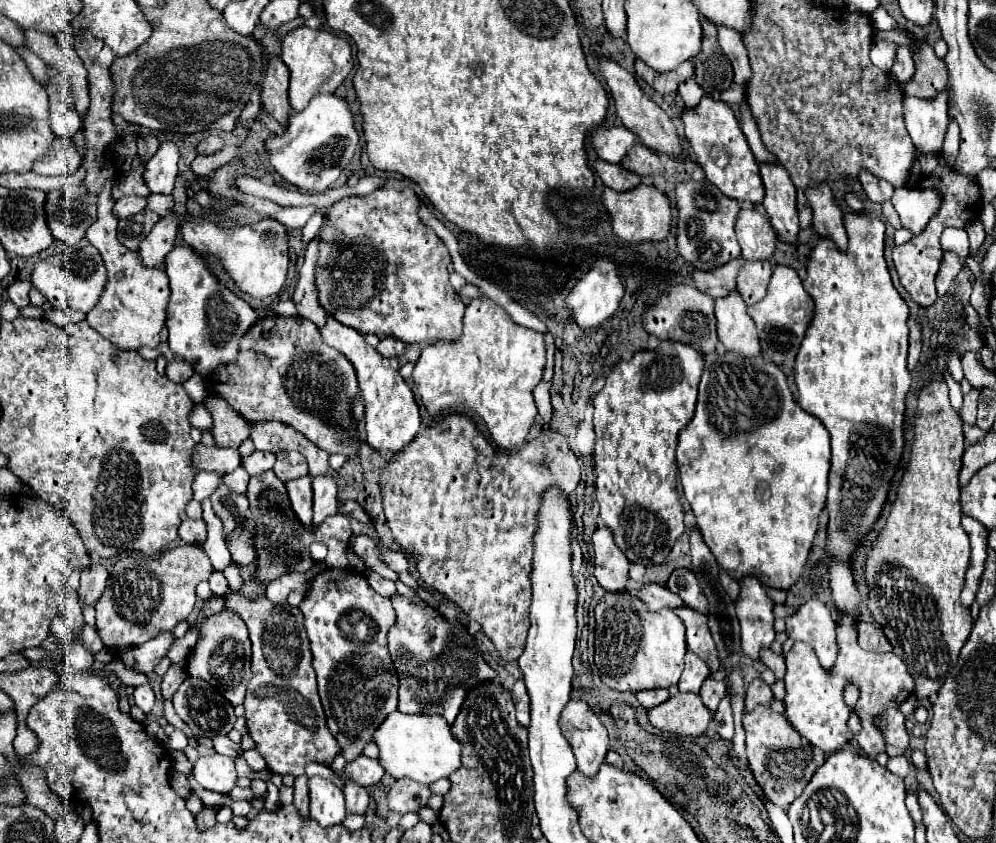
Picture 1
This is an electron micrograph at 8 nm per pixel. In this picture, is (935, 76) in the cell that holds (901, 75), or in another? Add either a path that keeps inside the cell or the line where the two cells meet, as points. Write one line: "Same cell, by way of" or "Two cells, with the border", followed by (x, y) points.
Two cells, with the border (898, 46), (905, 46), (911, 50), (911, 55), (915, 66), (915, 72), (912, 81), (909, 81), (905, 84), (900, 84)

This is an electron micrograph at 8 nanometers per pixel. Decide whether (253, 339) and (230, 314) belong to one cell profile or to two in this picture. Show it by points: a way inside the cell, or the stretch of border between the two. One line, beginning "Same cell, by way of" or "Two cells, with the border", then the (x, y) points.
Two cells, with the border (212, 375), (217, 367), (226, 365), (228, 362), (234, 361), (234, 358), (237, 358), (239, 341), (251, 328), (251, 325), (254, 325), (260, 319)

